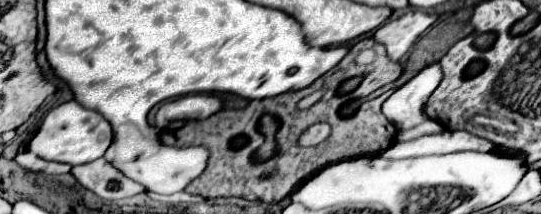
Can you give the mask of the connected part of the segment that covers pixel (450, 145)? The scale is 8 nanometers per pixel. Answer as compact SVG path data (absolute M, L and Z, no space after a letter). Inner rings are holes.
M441 131L435 135L421 135L413 141L395 143L385 149L381 155L387 159L403 159L403 157L421 157L421 155L443 155L443 153L457 153L457 151L479 151L491 153L497 145L481 139L469 131Z

